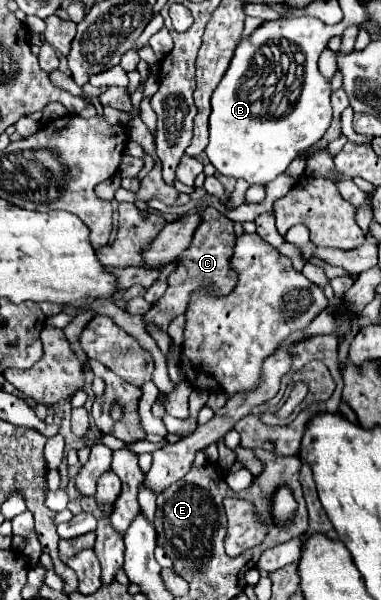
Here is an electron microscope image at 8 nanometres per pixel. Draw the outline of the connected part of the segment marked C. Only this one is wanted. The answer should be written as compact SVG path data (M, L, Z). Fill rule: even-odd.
M207 207L201 211L203 221L199 225L199 229L193 235L191 245L187 247L187 251L183 251L183 255L179 257L179 265L177 269L169 275L169 289L165 291L165 295L143 315L143 323L145 327L155 325L159 327L163 333L167 333L169 323L185 313L185 307L189 303L189 295L191 291L195 291L201 285L215 285L215 293L229 293L235 287L235 271L229 267L229 259L233 255L233 247L235 247L235 231L233 231L233 221L227 219L223 213L219 213L213 207Z

